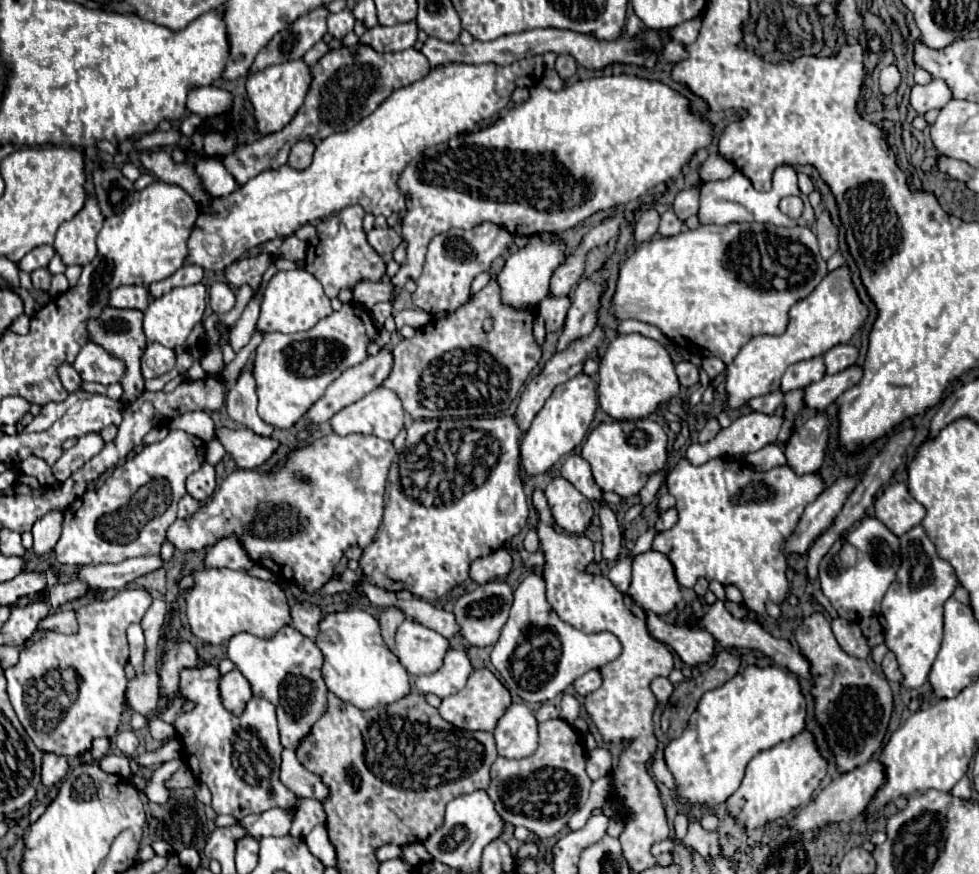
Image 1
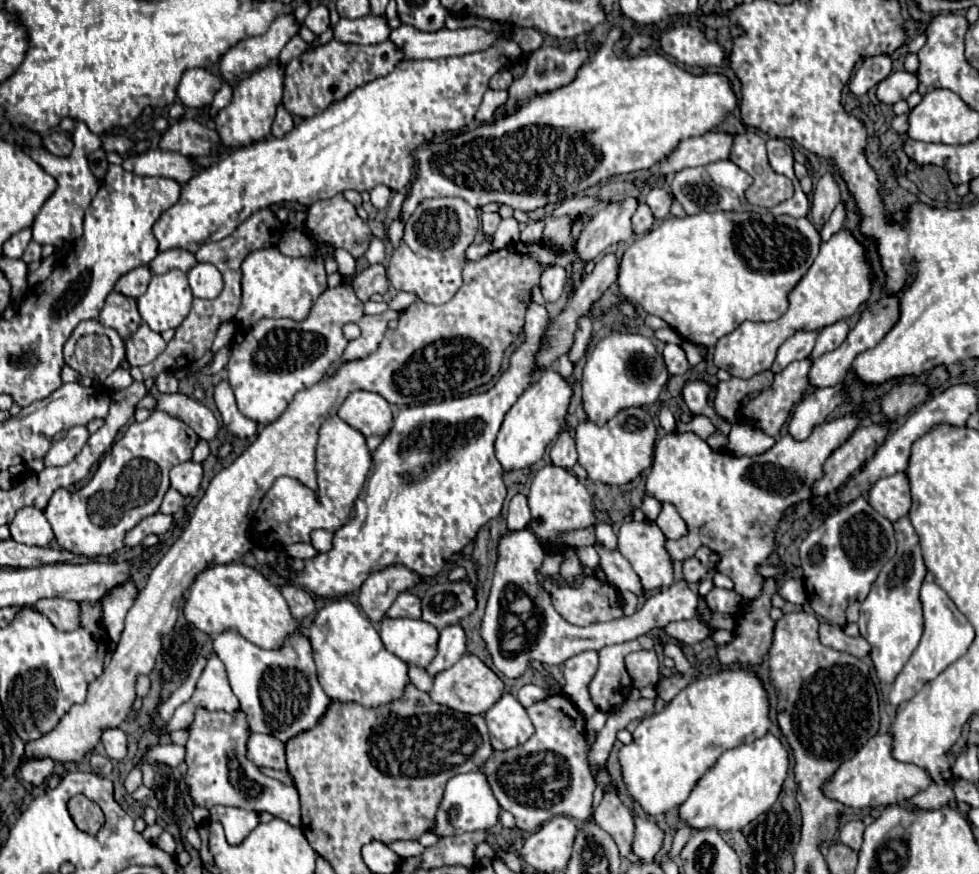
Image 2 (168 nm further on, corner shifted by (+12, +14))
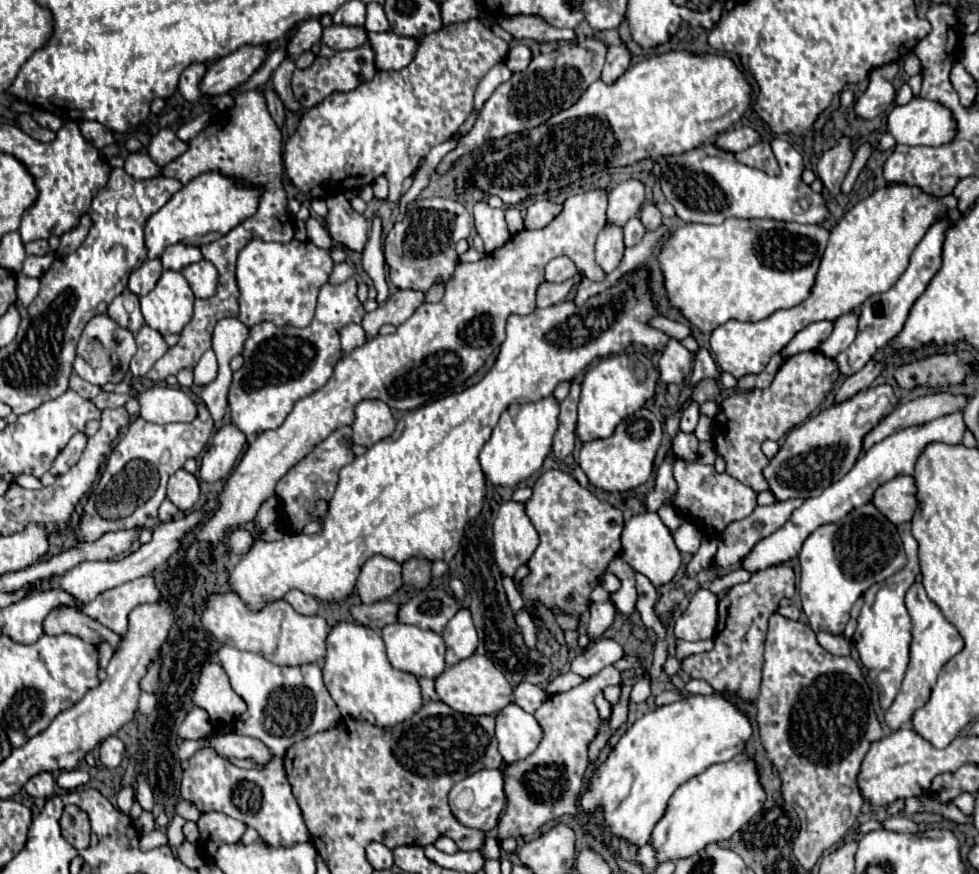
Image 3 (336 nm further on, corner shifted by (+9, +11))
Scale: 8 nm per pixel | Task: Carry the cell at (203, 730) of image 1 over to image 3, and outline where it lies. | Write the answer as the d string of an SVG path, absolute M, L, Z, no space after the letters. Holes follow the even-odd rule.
M199 748L189 758L189 768L183 772L181 796L183 800L193 802L201 814L217 810L253 826L269 846L291 846L309 840L299 804L291 792L283 758L273 756L263 767L246 770L231 764L213 748Z

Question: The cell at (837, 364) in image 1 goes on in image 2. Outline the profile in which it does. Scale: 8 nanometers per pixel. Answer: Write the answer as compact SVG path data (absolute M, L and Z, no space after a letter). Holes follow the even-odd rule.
M836 321L836 323L824 327L824 329L818 333L816 347L814 347L814 351L810 353L810 359L818 359L820 355L824 355L824 353L828 353L828 351L838 349L838 347L844 343L846 335L848 335L848 325L846 325L846 321Z

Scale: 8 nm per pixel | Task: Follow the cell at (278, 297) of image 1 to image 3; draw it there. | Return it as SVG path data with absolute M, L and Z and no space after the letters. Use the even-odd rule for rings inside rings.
M251 240L237 258L237 284L241 292L239 320L249 328L265 320L277 326L309 326L315 314L317 294L321 286L327 284L331 268L333 260L329 252L311 242L291 240L281 244Z

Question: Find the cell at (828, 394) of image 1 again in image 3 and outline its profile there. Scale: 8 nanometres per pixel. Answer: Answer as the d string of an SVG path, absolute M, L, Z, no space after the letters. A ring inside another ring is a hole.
M941 220L937 224L933 224L927 234L923 236L923 240L917 244L915 252L911 254L911 262L907 266L907 270L903 272L903 276L899 278L899 282L889 288L887 292L883 294L875 294L871 298L867 298L861 306L861 312L859 312L859 328L857 328L857 338L853 340L853 344L841 352L835 362L837 362L837 368L843 376L853 376L855 372L859 372L871 358L877 350L881 350L883 346L889 344L891 338L895 338L901 330L903 330L903 324L907 320L907 314L913 306L913 302L925 292L929 280L935 276L935 272L941 268L941 246L943 246L943 232L947 228L947 220ZM849 354L851 354L851 366L849 366Z

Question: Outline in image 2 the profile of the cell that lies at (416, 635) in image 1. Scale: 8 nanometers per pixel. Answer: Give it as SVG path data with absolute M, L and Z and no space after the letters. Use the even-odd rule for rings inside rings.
M388 619L380 623L384 647L400 657L406 665L428 667L436 657L438 629L422 619Z

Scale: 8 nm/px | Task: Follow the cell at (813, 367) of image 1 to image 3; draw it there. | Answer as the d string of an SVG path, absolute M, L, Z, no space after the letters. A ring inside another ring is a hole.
M815 322L815 324L809 324L807 328L803 328L801 332L795 334L795 338L783 348L781 356L783 360L795 356L795 354L801 354L801 352L809 352L809 350L817 350L819 344L831 334L833 330L833 322Z

